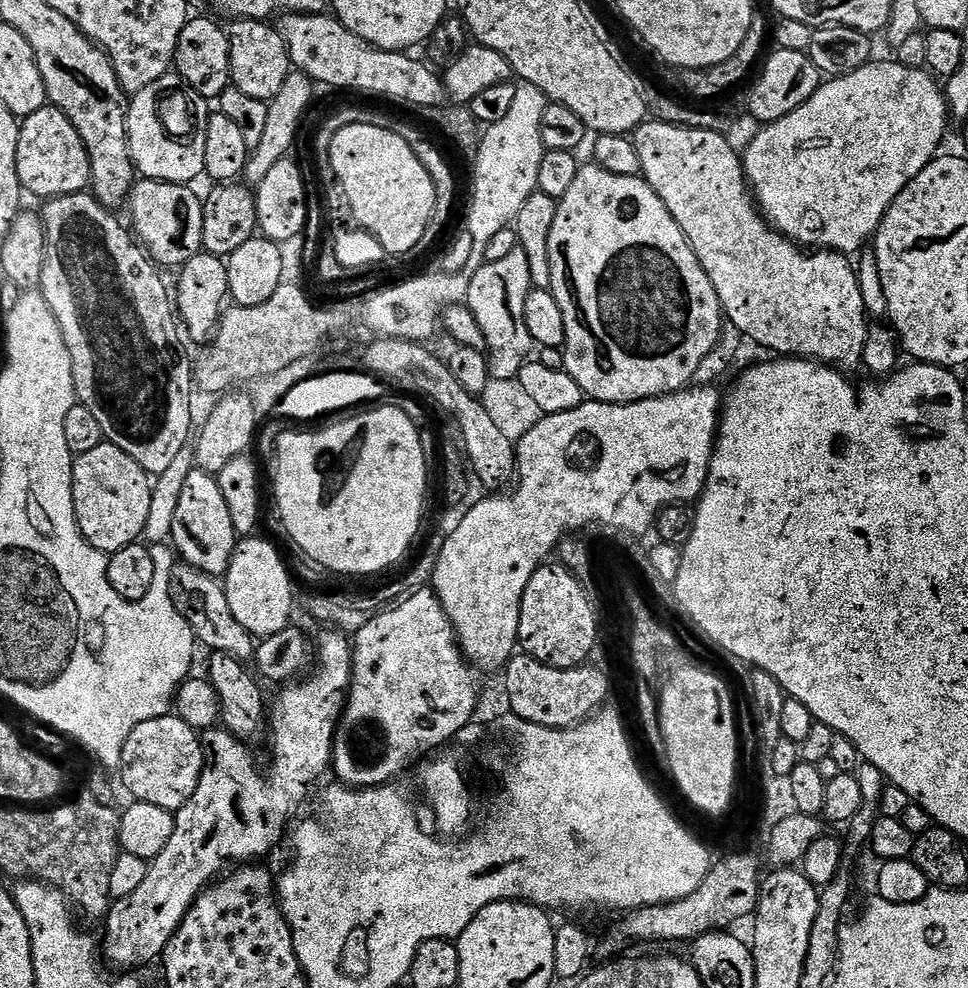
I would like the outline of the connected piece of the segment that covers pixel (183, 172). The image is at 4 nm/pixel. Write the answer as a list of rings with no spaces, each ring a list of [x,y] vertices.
[[[179,74],[158,78],[146,90],[135,93],[128,105],[128,145],[137,173],[145,180],[191,185],[205,175],[206,126],[209,101]]]

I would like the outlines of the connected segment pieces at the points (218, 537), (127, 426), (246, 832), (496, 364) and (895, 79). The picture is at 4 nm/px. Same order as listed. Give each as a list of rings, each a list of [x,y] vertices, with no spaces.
[[[192,470],[185,478],[177,504],[178,514],[174,514],[170,540],[176,543],[180,551],[179,559],[211,576],[227,576],[232,555],[236,553],[238,533],[234,518],[230,516],[230,506],[226,506],[226,498],[220,489],[219,479],[213,473]]]
[[[87,191],[75,192],[69,196],[55,197],[47,201],[43,207],[42,215],[48,245],[46,246],[46,266],[42,270],[42,282],[38,292],[50,306],[50,310],[62,330],[66,346],[70,350],[76,399],[86,406],[86,410],[90,410],[94,414],[94,418],[98,418],[107,443],[126,450],[126,454],[130,454],[130,458],[134,458],[134,462],[142,465],[145,472],[153,477],[161,476],[178,458],[178,454],[182,454],[182,448],[190,442],[191,436],[188,435],[192,432],[192,360],[188,357],[187,350],[184,349],[186,340],[182,335],[177,313],[174,311],[174,300],[170,295],[169,285],[168,288],[164,285],[164,280],[160,277],[161,269],[157,267],[147,251],[137,243],[133,233],[127,227],[124,229],[112,217],[115,215],[105,208],[95,195],[89,194]]]
[[[339,630],[324,631],[328,632],[322,633],[320,640],[318,636],[318,668],[320,664],[320,670],[318,672],[313,671],[311,675],[307,678],[301,679],[299,682],[289,683],[287,687],[285,687],[288,689],[277,698],[276,705],[274,705],[273,708],[271,705],[270,736],[272,732],[272,769],[269,770],[268,776],[263,776],[263,774],[260,773],[260,768],[256,765],[256,760],[252,757],[251,750],[248,749],[251,747],[249,747],[244,740],[237,738],[231,732],[220,726],[203,733],[202,740],[206,745],[206,763],[204,766],[204,772],[200,775],[198,790],[196,790],[192,797],[188,799],[186,806],[182,806],[179,812],[175,813],[176,826],[174,828],[174,834],[171,835],[170,842],[166,844],[166,850],[162,850],[162,854],[158,854],[155,860],[151,861],[146,876],[146,882],[142,882],[142,886],[138,886],[138,890],[134,890],[134,894],[126,894],[126,898],[115,901],[112,907],[108,910],[106,923],[103,925],[103,927],[105,926],[105,936],[104,940],[102,936],[102,952],[109,965],[117,964],[117,966],[112,966],[115,966],[120,970],[136,970],[136,967],[138,967],[139,964],[148,964],[151,960],[159,961],[164,955],[165,946],[170,942],[172,935],[179,930],[181,922],[183,922],[186,918],[186,914],[190,910],[190,906],[200,897],[200,893],[203,892],[209,884],[213,883],[213,881],[215,881],[229,866],[236,866],[241,862],[256,862],[261,859],[259,856],[264,856],[267,852],[274,851],[275,848],[279,846],[280,839],[284,836],[284,831],[288,828],[288,819],[295,814],[296,807],[303,802],[304,795],[308,792],[308,787],[310,787],[311,784],[327,770],[327,768],[329,771],[330,765],[332,764],[332,745],[336,738],[338,724],[337,721],[330,719],[330,714],[332,714],[332,712],[326,712],[326,702],[328,702],[328,700],[326,700],[326,684],[338,684],[338,668],[340,668],[340,666],[346,666],[346,662],[352,662],[352,644],[350,643],[349,637]]]
[[[517,246],[499,262],[484,262],[472,272],[466,303],[468,309],[478,318],[488,346],[488,371],[497,380],[514,380],[519,377],[528,356],[534,352],[534,341],[526,326],[526,298],[534,285],[530,278],[530,262]]]
[[[891,59],[878,60],[854,70],[854,74],[821,83],[820,89],[798,110],[778,122],[763,125],[752,145],[743,149],[744,175],[764,219],[801,246],[841,254],[859,253],[875,237],[894,198],[941,151],[940,143],[950,121],[941,85],[939,88],[927,71],[903,68]]]

